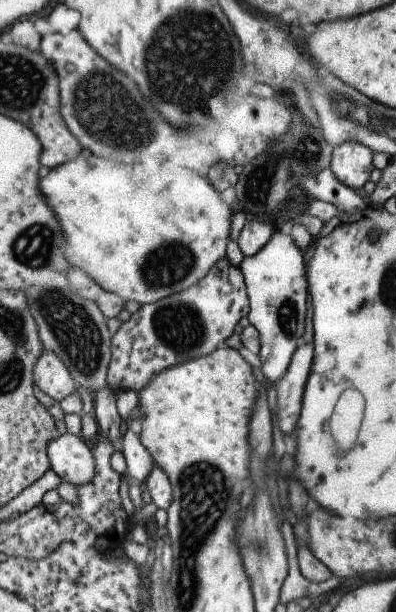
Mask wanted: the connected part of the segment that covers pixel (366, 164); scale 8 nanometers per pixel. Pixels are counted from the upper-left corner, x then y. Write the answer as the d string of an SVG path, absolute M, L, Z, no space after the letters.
M356 141L340 142L332 148L328 169L349 188L360 189L373 169L373 151Z

